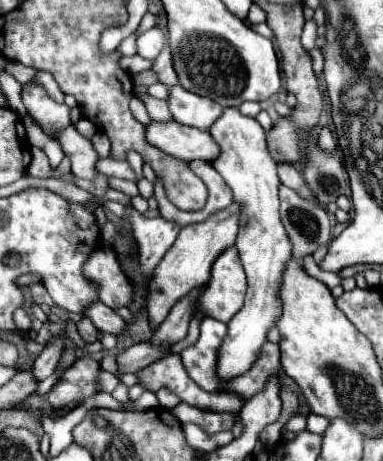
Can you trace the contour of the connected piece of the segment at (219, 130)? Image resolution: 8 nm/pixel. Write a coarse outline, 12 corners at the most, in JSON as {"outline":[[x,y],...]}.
{"outline":[[225,108],[213,168],[241,204],[249,284],[227,324],[219,376],[249,370],[281,310],[291,246],[261,124]]}

